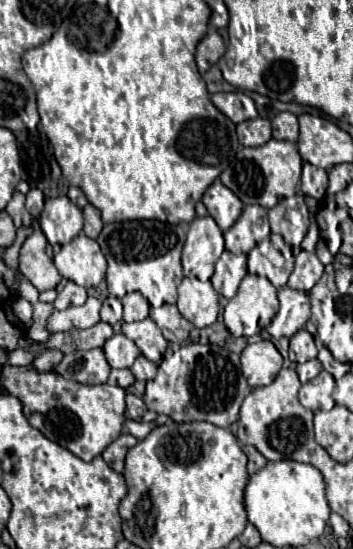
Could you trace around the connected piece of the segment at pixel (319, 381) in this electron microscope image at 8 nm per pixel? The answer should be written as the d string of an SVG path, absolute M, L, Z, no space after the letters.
M323 370L323 374L319 374L319 378L313 378L311 382L305 382L299 390L299 402L305 408L315 410L331 410L335 406L331 392L335 388L335 379L331 374L327 374Z

